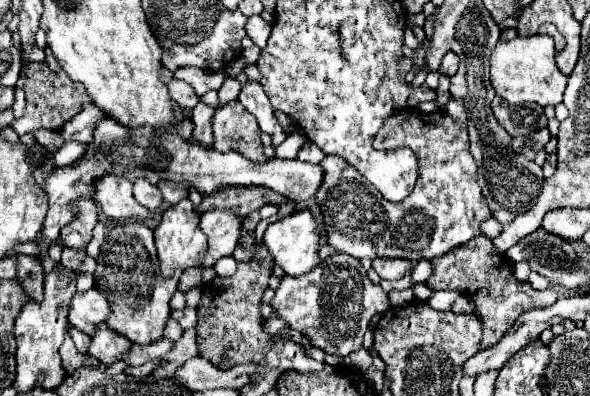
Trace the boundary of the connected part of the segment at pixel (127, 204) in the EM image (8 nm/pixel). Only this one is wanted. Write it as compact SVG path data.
M101 176L101 180L97 180L95 202L101 206L105 216L113 220L145 220L151 216L151 210L147 210L133 198L133 184L123 176Z

